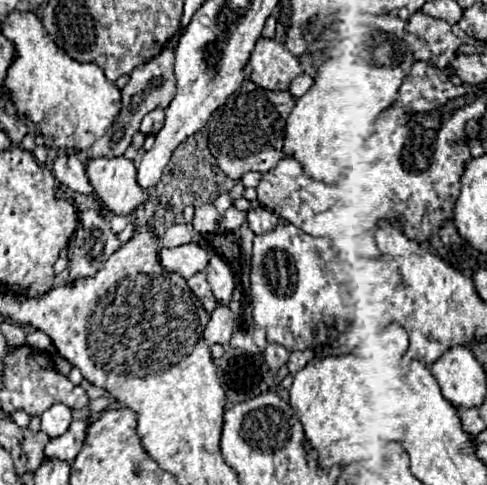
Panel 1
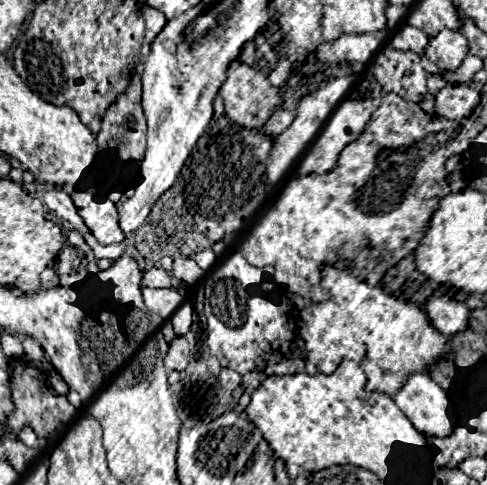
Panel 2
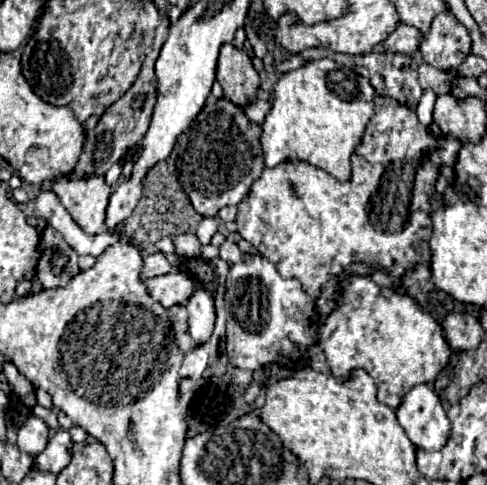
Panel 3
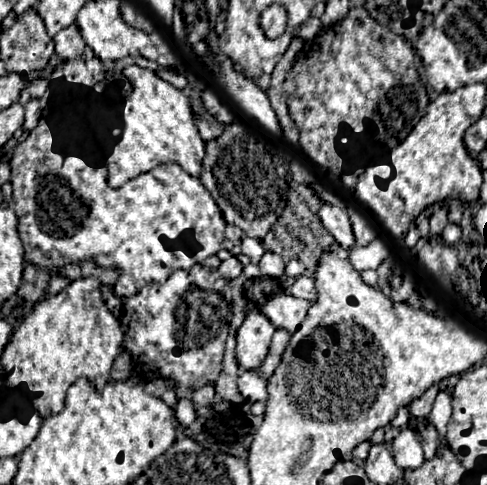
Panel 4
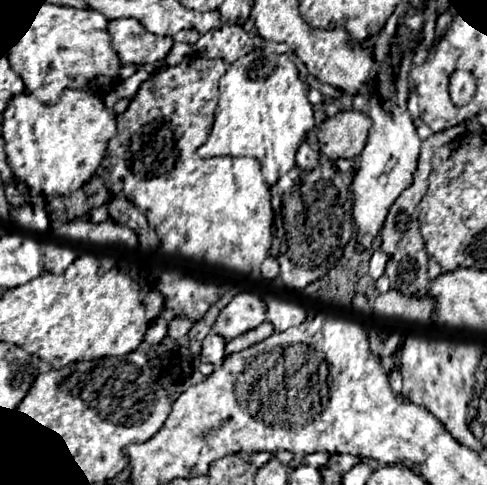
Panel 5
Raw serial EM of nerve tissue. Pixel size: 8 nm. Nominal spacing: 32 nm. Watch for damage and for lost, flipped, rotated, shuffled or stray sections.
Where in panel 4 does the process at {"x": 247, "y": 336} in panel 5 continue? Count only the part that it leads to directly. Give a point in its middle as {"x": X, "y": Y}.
{"x": 279, "y": 343}

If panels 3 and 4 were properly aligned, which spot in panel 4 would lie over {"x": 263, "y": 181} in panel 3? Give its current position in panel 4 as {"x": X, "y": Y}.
{"x": 200, "y": 194}

